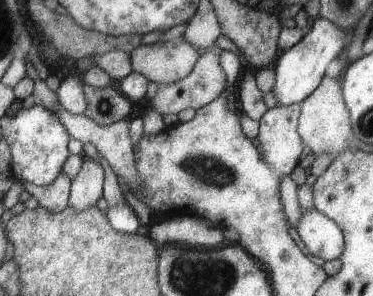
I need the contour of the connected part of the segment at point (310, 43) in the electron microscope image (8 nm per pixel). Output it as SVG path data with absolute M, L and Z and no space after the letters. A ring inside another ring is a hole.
M318 16L311 31L295 46L280 52L273 64L276 82L272 92L277 98L278 105L301 104L313 94L322 84L327 66L343 53L346 46L351 43L352 36L353 32L348 36L348 32L333 21Z

